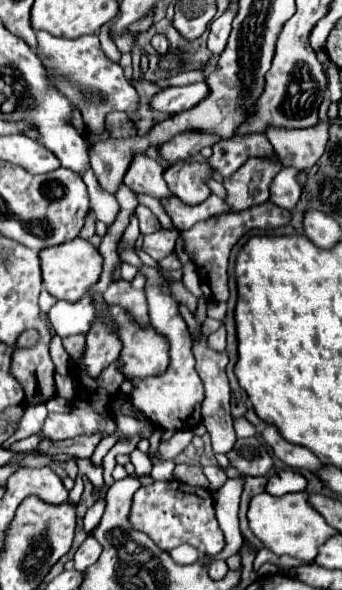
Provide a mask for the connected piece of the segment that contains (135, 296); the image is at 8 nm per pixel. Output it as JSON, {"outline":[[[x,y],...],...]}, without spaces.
{"outline":[[[121,279],[112,283],[104,293],[107,293],[110,304],[122,304],[122,308],[132,310],[138,320],[148,322],[148,306],[144,290],[134,289],[131,282]]]}

